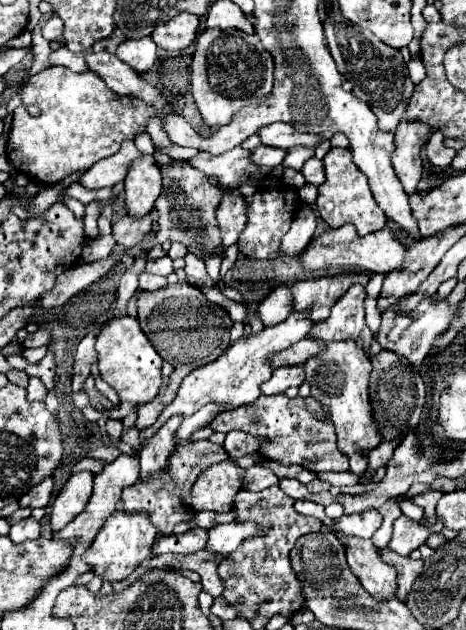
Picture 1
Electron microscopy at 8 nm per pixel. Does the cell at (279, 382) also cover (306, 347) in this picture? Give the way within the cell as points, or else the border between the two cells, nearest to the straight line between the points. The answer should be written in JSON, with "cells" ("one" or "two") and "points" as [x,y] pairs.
{"cells":"two","points":[[273,370],[279,369],[281,366],[294,366],[304,364]]}

